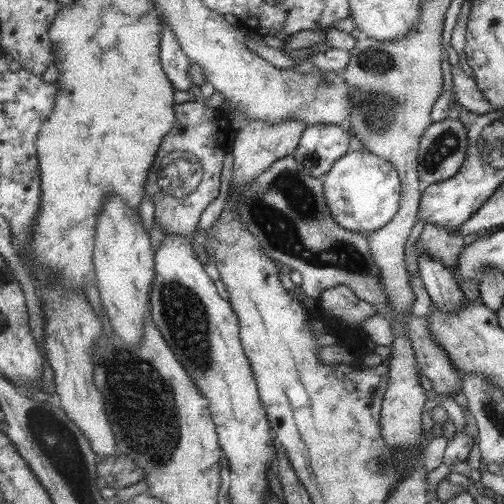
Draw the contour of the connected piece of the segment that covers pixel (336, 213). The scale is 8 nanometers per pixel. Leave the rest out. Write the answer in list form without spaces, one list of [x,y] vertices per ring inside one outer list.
[[[349,150],[321,178],[325,202],[333,220],[345,230],[368,234],[392,220],[400,202],[400,179],[391,162],[367,150]]]

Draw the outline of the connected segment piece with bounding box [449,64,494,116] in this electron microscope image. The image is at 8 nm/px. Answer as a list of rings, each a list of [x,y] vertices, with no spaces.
[[[449,64],[449,70],[452,81],[452,95],[455,95],[455,100],[460,106],[469,110],[471,114],[477,114],[477,116],[483,116],[483,114],[494,110],[491,104],[487,103],[487,99],[481,95],[474,80],[467,76],[460,66],[454,67]]]

